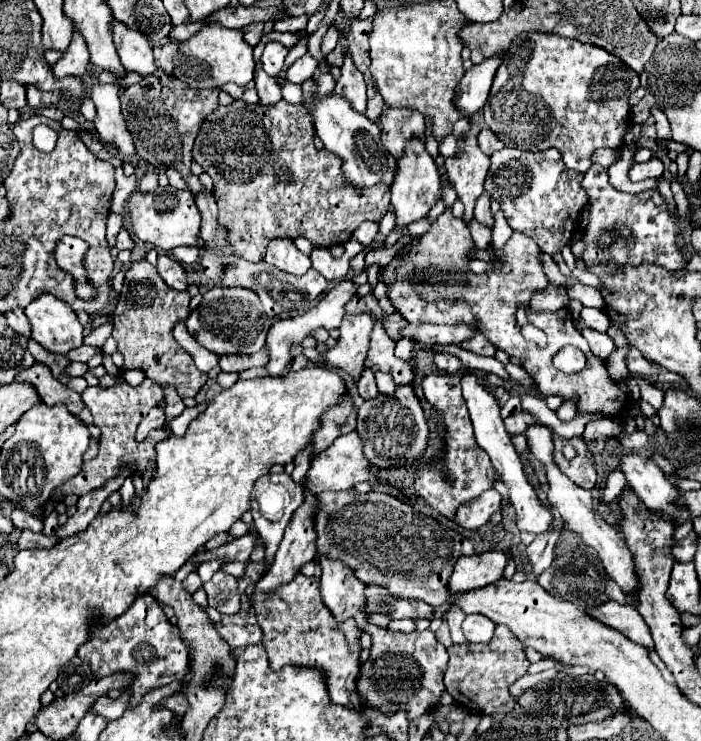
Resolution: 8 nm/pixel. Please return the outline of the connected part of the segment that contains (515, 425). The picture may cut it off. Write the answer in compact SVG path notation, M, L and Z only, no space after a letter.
M520 411L516 415L510 415L506 417L506 429L508 433L514 437L514 435L524 435L526 433L526 427L530 427L530 423L540 423L534 415L526 413L526 411Z

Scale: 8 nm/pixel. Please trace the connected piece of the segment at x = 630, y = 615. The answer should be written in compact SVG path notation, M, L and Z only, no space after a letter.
M616 601L604 603L600 607L594 607L588 611L594 619L600 619L604 625L614 627L616 631L620 631L622 635L626 635L628 639L632 639L634 643L644 645L648 651L654 651L654 641L650 637L650 631L644 623L644 619L640 617L638 609L632 605L620 605Z

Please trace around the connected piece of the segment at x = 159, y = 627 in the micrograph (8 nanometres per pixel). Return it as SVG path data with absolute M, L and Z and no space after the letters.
M140 595L124 615L106 625L96 625L92 639L78 647L78 657L90 665L94 677L98 679L120 671L132 671L136 679L130 685L130 707L136 707L142 695L150 689L184 679L190 671L190 653L180 637L180 631L176 625L170 625L162 605L152 595Z

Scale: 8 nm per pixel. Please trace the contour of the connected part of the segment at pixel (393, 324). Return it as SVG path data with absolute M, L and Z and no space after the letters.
M394 311L392 315L388 315L386 321L384 321L384 329L388 331L388 335L390 335L394 341L400 337L400 327L404 327L404 325L406 325L406 319L400 317L396 311Z

